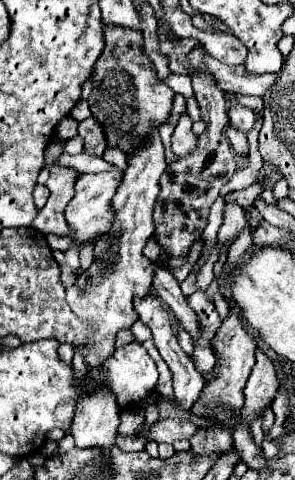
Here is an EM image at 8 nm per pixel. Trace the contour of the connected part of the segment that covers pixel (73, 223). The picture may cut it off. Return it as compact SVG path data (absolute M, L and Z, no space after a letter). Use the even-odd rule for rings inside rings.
M114 165L112 171L106 171L106 173L82 173L78 175L76 179L76 195L72 197L72 201L66 205L66 219L68 219L68 225L70 225L70 237L82 245L84 241L92 241L92 237L96 233L102 233L106 229L112 227L112 221L114 221L114 207L112 207L112 199L116 195L116 189L120 185L124 177L124 171L120 167Z

